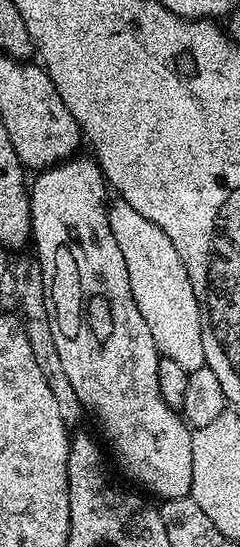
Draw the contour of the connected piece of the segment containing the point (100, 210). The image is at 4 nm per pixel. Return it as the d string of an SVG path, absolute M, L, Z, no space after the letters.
M73 157L58 163L54 167L43 168L40 175L30 183L30 198L32 201L32 234L31 242L36 242L35 258L41 267L44 268L46 280L46 290L48 292L48 306L50 308L50 318L52 321L52 332L54 333L54 345L58 349L58 357L62 361L62 369L66 369L66 377L70 377L70 385L74 385L74 393L78 393L80 402L84 404L89 412L96 414L98 422L104 426L104 431L108 434L108 439L112 442L112 447L116 450L116 455L120 458L120 463L124 466L124 471L136 483L141 483L145 487L143 490L149 496L157 500L182 499L192 490L192 436L193 432L187 422L182 418L181 412L170 409L162 397L162 389L158 387L158 361L162 358L162 353L154 345L154 337L150 337L150 325L146 325L146 320L138 309L134 301L134 293L130 289L130 277L126 273L126 257L122 257L122 249L118 249L118 241L114 241L114 233L110 233L110 221L108 220L108 207L104 203L104 187L106 191L106 180L104 174L100 172L100 164L95 158L80 159Z

